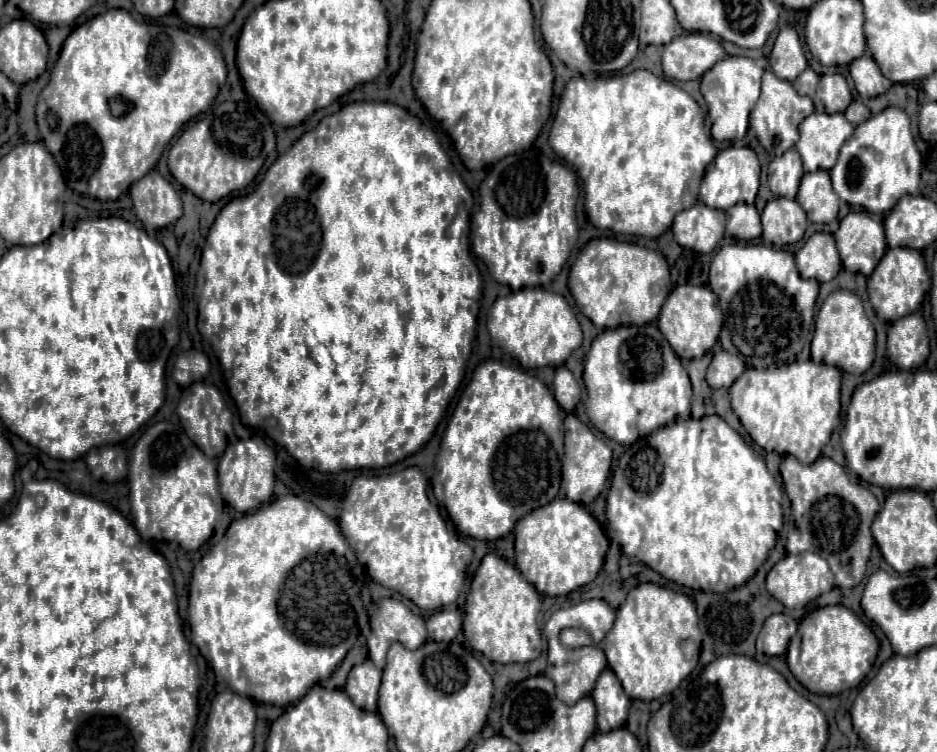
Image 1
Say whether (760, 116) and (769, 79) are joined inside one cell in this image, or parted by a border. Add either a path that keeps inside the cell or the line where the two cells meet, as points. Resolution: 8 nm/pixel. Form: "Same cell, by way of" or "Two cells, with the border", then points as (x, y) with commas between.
Same cell, by way of (772, 98)

